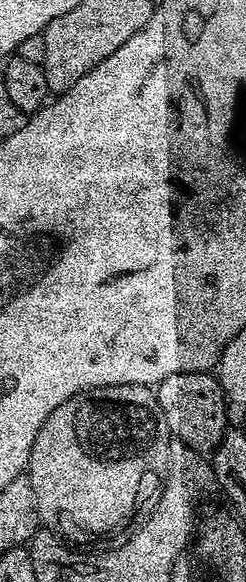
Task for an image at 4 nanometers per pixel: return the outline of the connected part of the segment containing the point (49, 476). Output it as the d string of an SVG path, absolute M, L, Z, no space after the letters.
M123 384L122 386L100 386L94 390L80 390L75 396L71 396L63 404L59 404L53 409L51 416L47 416L43 428L39 428L39 436L35 436L35 444L31 444L27 476L31 480L31 492L35 492L35 504L40 525L66 539L75 537L77 530L82 530L85 534L91 532L111 533L116 526L123 525L132 516L133 509L137 506L137 493L141 490L141 481L144 480L145 474L151 473L152 470L164 471L170 441L169 426L165 423L165 417L157 403L156 393L150 387Z

